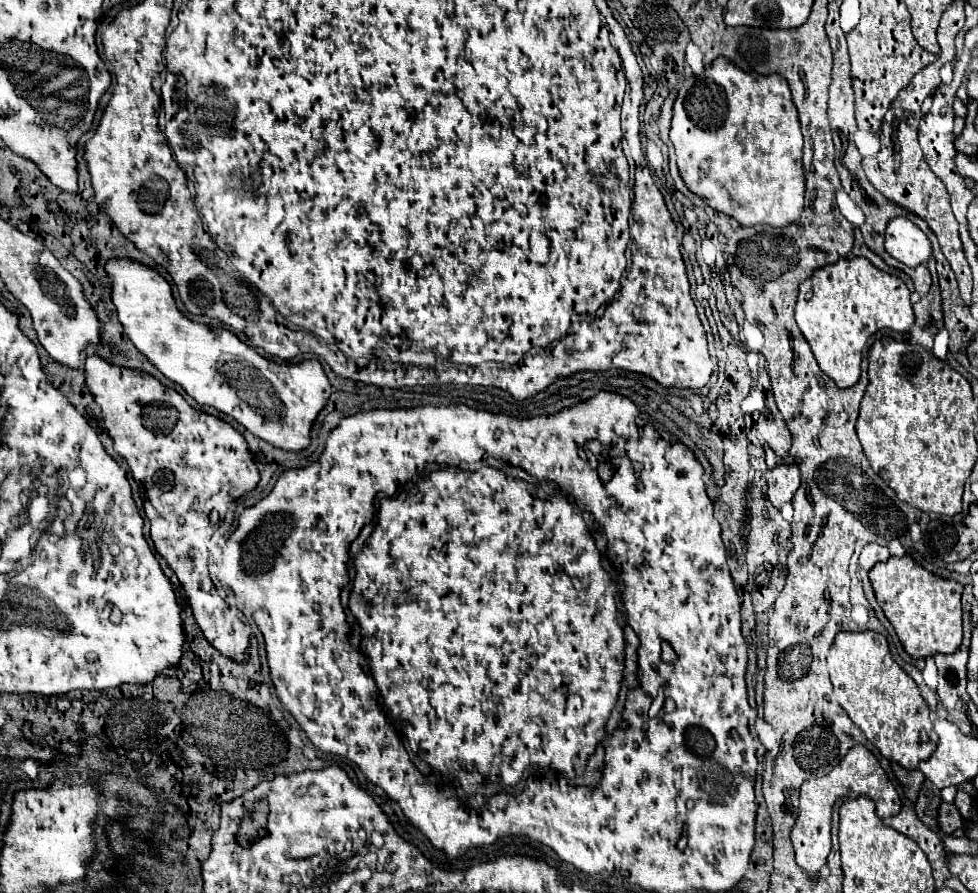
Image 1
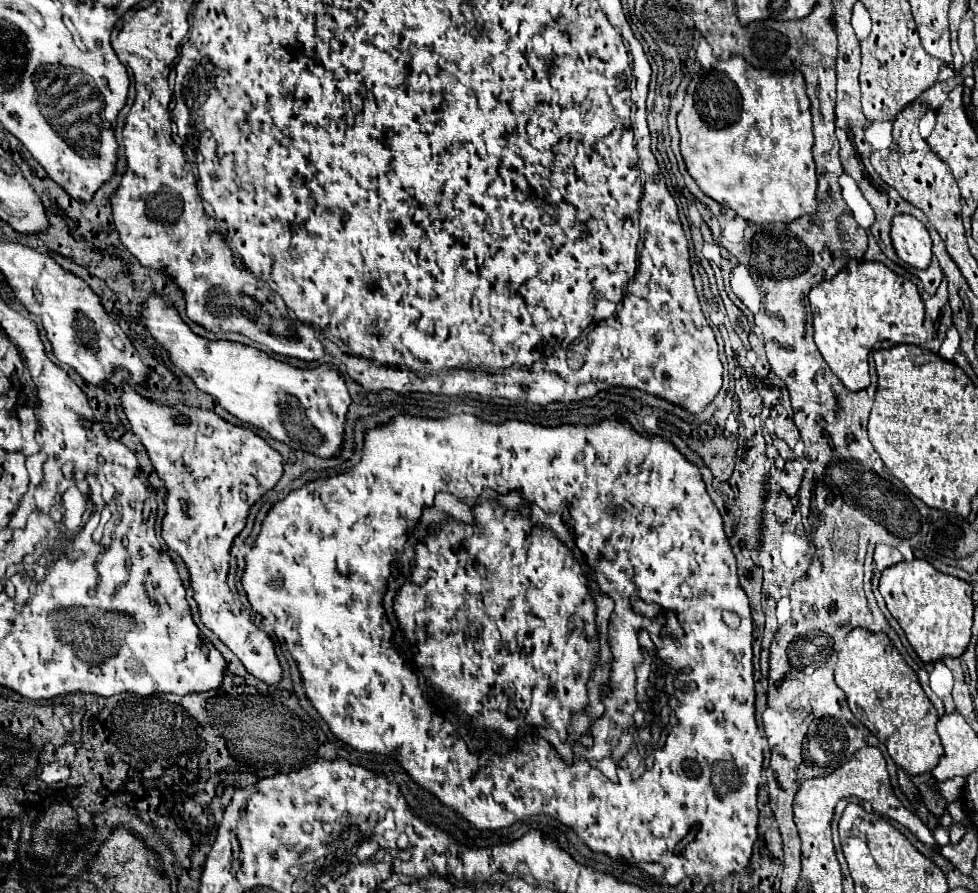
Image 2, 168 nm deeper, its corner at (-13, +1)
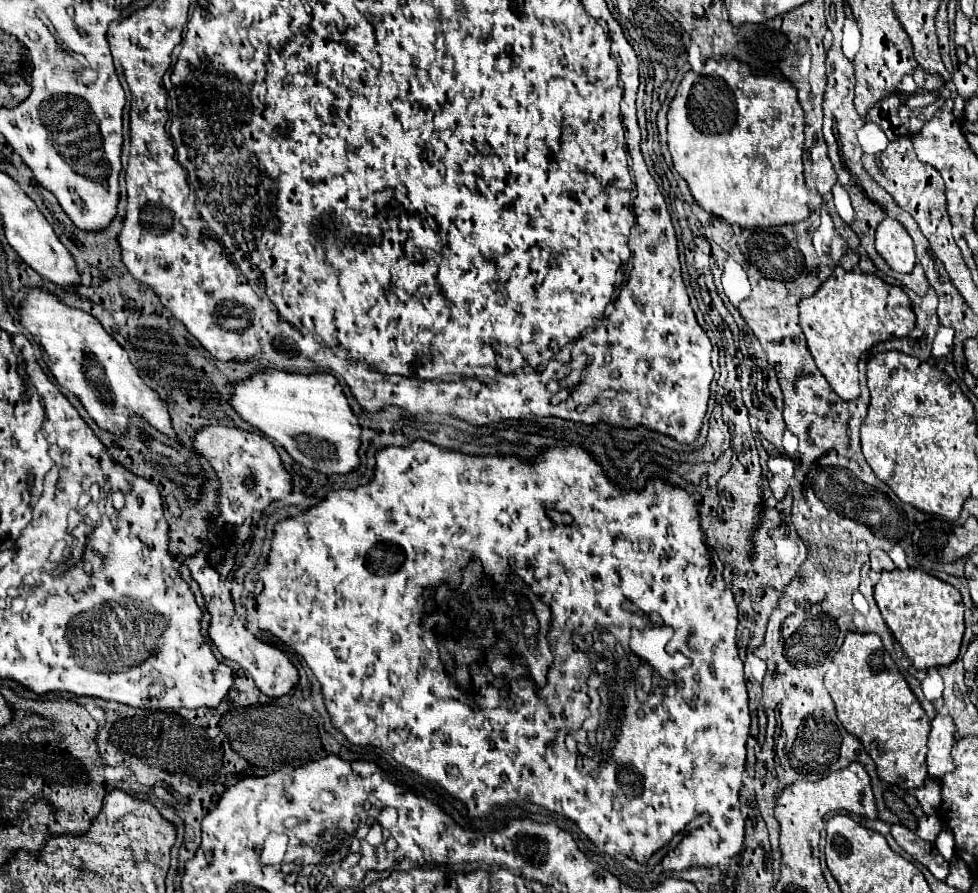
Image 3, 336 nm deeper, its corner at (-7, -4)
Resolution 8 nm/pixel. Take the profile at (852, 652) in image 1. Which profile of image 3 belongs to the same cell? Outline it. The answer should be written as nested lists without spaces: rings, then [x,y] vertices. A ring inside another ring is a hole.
[[[850,631],[844,645],[834,655],[824,675],[824,683],[836,703],[840,723],[862,741],[864,749],[878,765],[880,779],[902,789],[922,787],[928,777],[926,743],[930,721],[906,679],[894,665],[890,653],[884,649],[882,639],[874,633]]]

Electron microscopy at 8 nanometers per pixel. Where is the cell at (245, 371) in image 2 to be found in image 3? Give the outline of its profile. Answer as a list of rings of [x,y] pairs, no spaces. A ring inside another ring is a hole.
[[[264,369],[242,379],[242,383],[234,383],[234,387],[230,387],[228,403],[242,421],[278,441],[288,455],[306,469],[332,475],[348,473],[360,465],[360,423],[352,413],[338,379],[330,373],[300,375]]]

